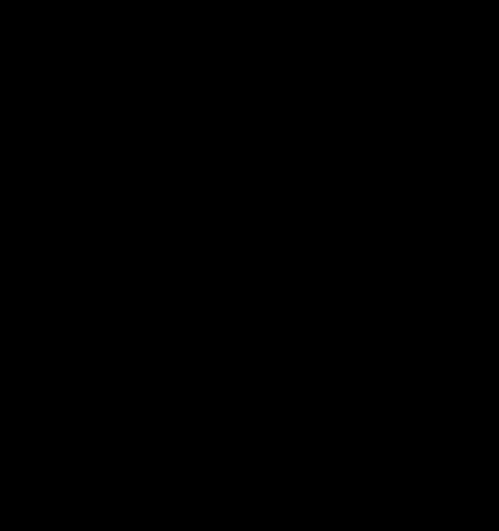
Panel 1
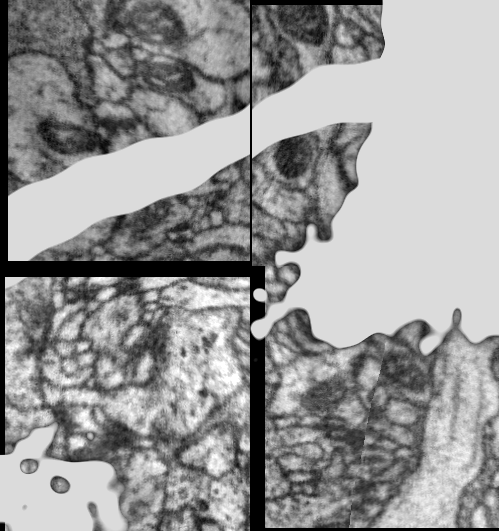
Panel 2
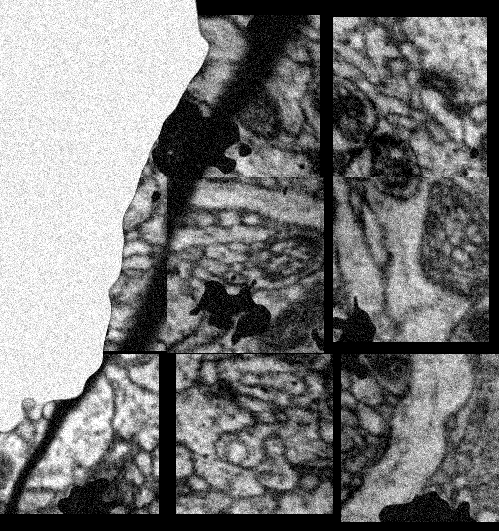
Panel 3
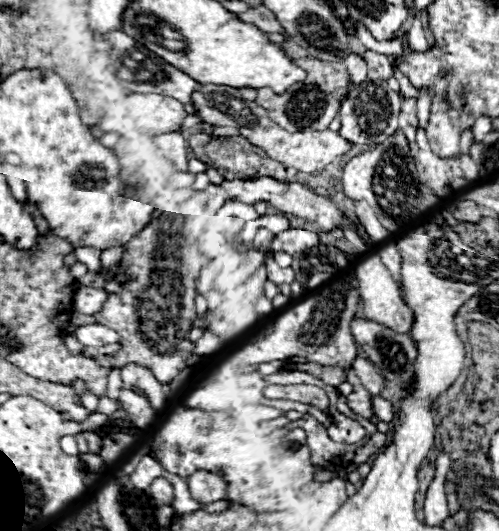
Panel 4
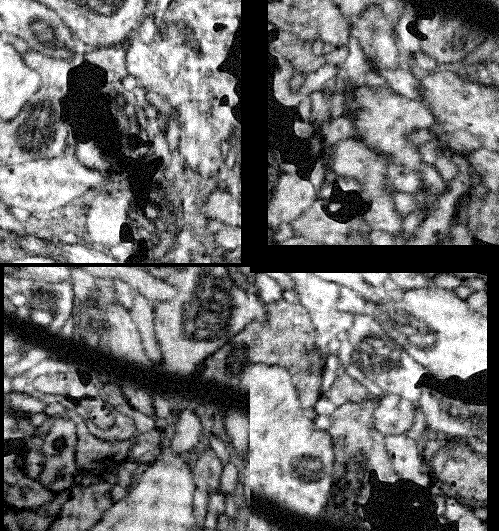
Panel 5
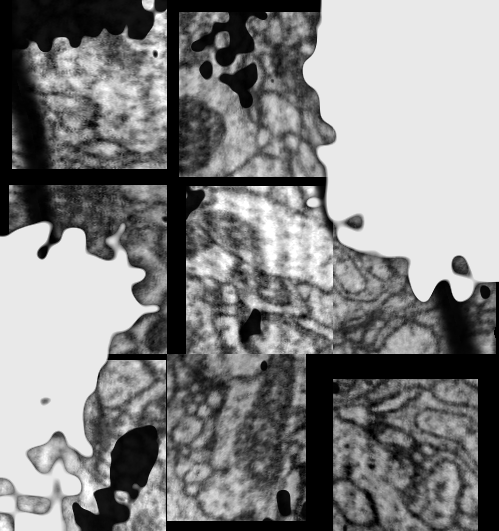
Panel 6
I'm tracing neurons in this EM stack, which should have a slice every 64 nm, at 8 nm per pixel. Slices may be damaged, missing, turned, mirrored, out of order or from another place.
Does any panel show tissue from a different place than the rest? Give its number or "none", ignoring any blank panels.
none

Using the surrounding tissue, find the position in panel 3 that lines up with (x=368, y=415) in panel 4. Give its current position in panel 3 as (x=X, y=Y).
(x=361, y=425)

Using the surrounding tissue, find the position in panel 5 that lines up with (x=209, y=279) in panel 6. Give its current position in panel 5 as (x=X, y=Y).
(x=393, y=393)

